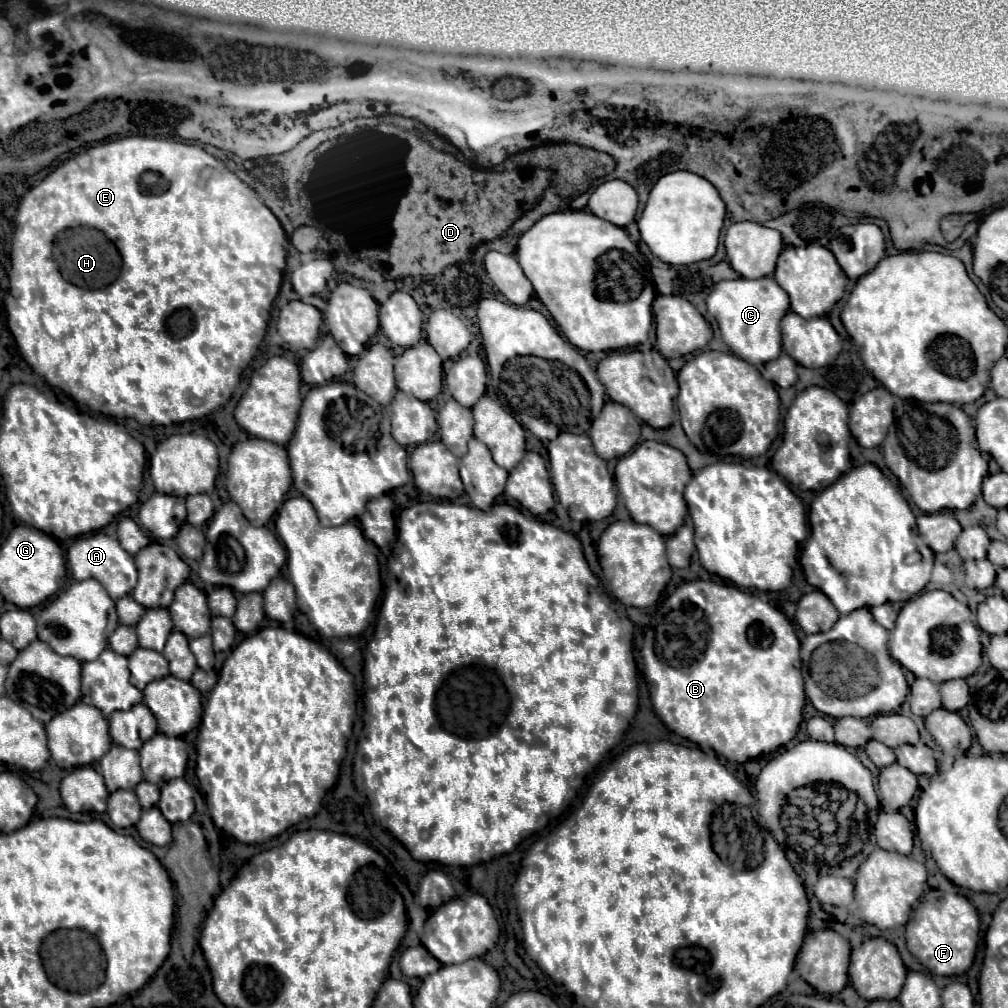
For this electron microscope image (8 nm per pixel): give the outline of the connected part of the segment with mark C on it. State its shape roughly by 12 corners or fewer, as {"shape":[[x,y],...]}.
{"shape":[[773,276],[721,280],[707,296],[729,350],[781,354],[789,296]]}

